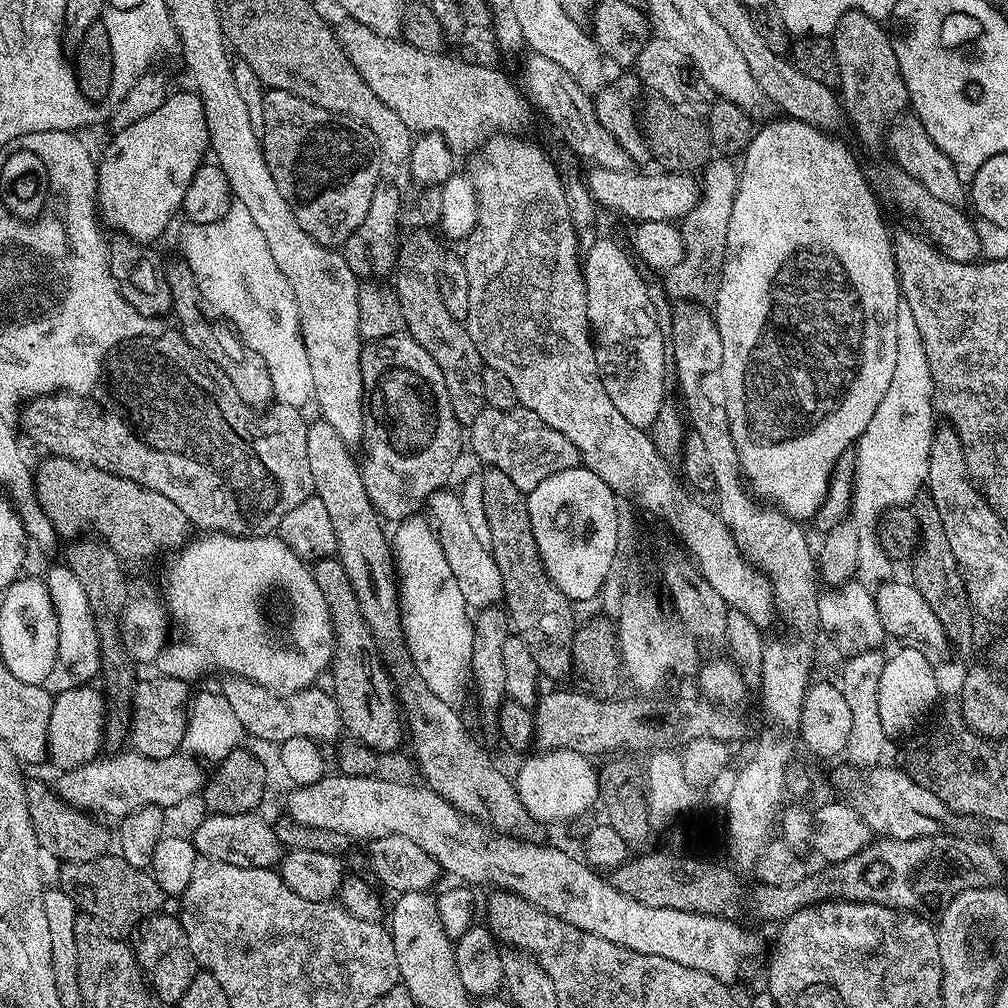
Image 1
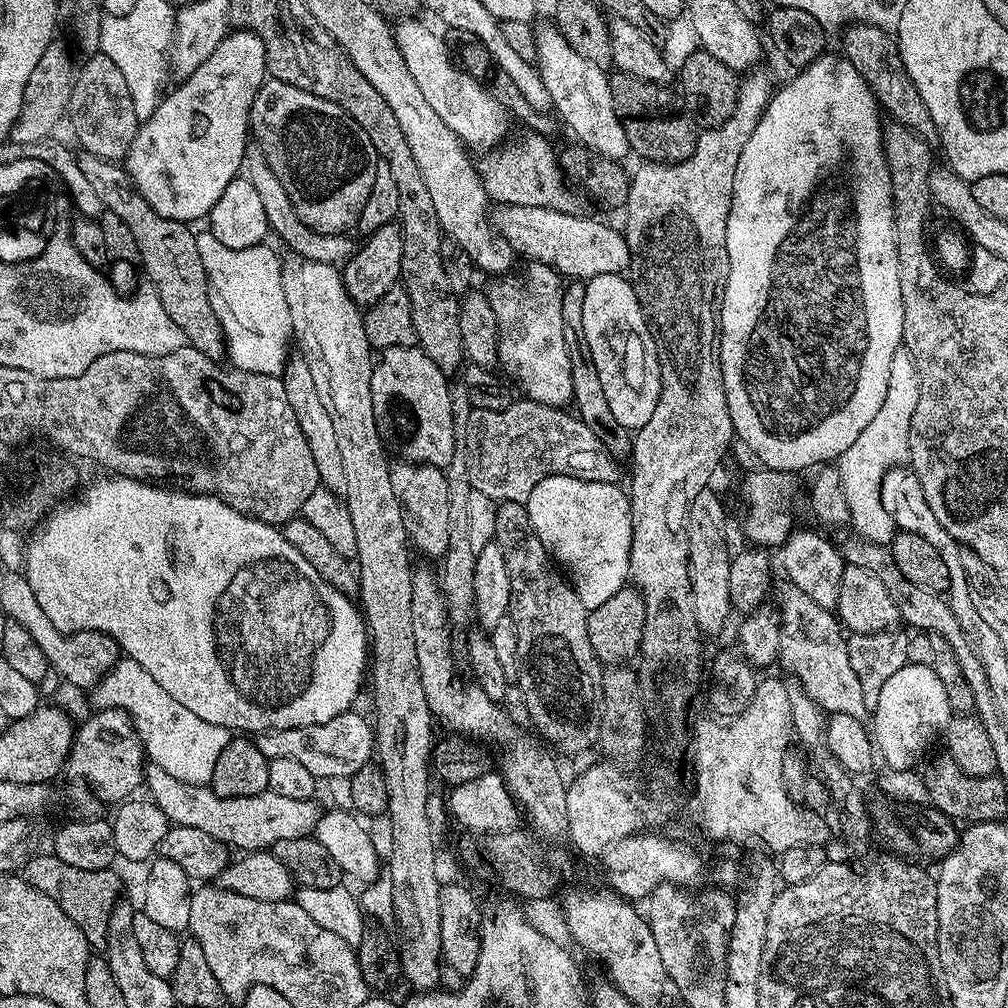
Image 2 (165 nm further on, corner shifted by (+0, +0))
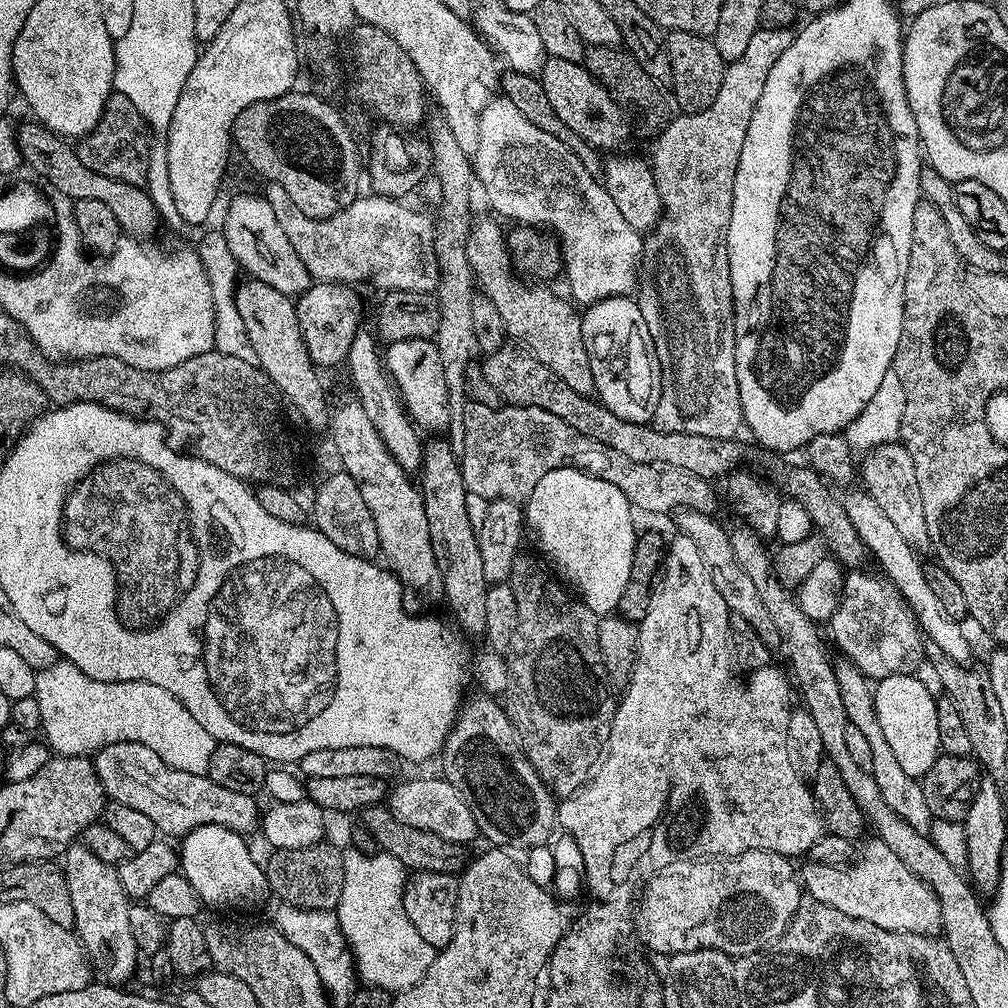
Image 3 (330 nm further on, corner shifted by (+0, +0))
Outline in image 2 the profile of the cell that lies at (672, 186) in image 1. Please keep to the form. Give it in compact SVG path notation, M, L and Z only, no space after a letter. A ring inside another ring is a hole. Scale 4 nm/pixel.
M528 134L524 144L512 144L509 148L501 147L499 150L489 151L485 155L488 157L478 164L480 178L488 191L489 201L497 205L542 206L559 212L579 213L581 193L576 193L576 188L566 182L557 149L552 149L552 143L547 136Z

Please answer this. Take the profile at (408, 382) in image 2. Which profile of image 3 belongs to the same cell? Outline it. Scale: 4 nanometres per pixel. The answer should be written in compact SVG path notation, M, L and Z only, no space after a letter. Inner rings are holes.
M422 338L394 342L387 345L382 360L400 402L408 414L408 419L416 425L417 429L425 433L426 431L428 434L443 433L450 422L450 406L447 404L446 379L442 370L442 361L435 343Z

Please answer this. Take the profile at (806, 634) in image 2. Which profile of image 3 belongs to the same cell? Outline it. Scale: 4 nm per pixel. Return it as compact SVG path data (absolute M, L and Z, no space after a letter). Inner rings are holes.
M850 662L843 663L835 665L843 705L846 708L849 724L858 726L858 730L862 730L862 734L870 741L870 750L874 754L873 760L870 761L871 774L875 782L878 782L881 797L885 800L886 805L894 810L894 814L898 814L898 818L902 818L902 822L906 822L916 832L927 833L931 829L933 817L930 814L930 806L926 806L923 783L917 777L906 774L906 770L902 770L897 756L892 753L890 745L886 743L886 734L882 734L882 726L878 726L872 697L874 688L868 677L863 676Z

